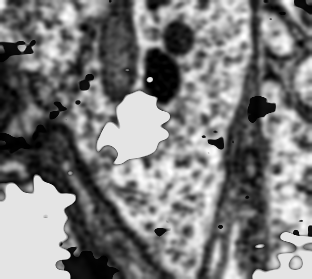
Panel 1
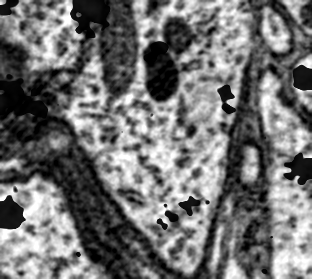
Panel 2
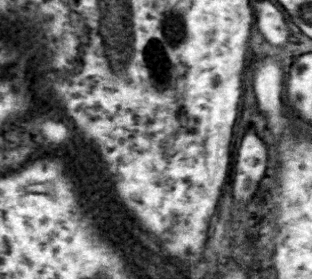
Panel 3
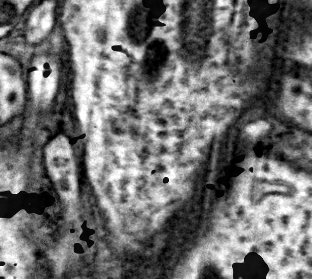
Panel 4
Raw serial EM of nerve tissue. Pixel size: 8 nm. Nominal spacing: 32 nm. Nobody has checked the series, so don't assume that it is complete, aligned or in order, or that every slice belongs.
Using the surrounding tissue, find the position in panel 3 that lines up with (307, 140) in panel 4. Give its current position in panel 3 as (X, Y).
(4, 140)

